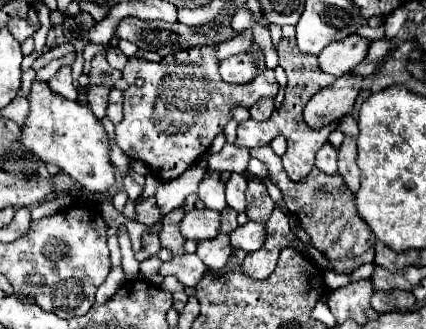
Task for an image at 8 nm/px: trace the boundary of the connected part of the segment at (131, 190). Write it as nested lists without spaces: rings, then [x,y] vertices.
[[[129,164],[127,172],[123,176],[123,184],[125,184],[125,191],[127,192],[128,198],[131,198],[135,202],[139,198],[139,194],[141,194],[143,188],[133,180],[133,168],[131,168],[131,164]]]

